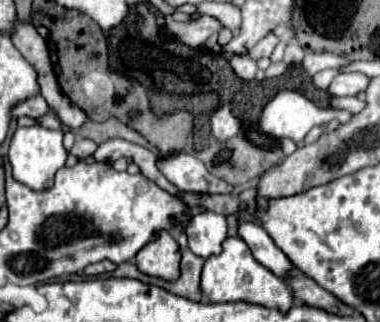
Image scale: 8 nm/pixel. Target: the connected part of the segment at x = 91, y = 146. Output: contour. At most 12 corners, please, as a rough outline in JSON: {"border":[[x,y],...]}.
{"border":[[78,139],[70,149],[76,159],[92,157],[98,145]]}

